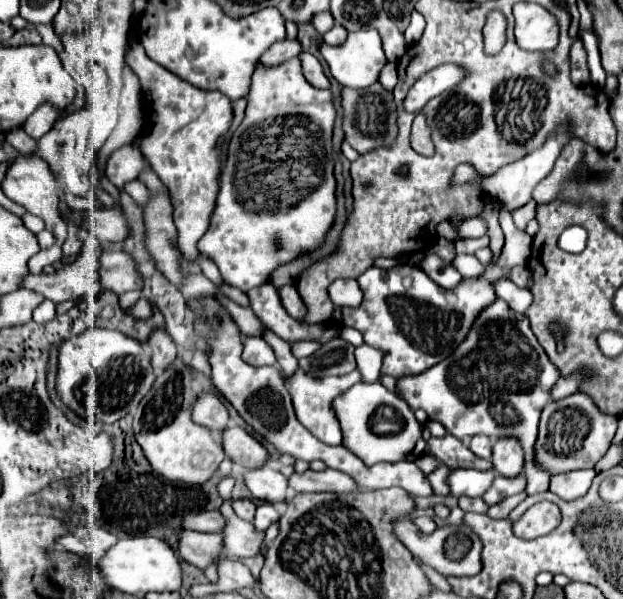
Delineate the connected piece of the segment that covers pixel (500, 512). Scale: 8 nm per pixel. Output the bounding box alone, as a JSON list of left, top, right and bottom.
[487,493,527,519]

